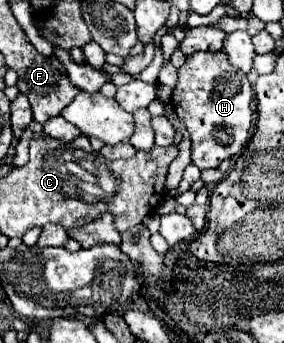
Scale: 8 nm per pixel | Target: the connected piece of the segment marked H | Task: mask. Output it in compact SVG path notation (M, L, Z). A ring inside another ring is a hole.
M196 52L196 54L188 56L184 66L178 68L178 86L174 88L172 100L182 102L182 110L178 110L176 116L186 126L186 130L190 134L192 164L196 164L200 170L218 168L224 158L236 156L244 148L244 144L248 142L250 130L254 128L254 122L256 122L254 90L246 78L246 74L228 64L224 52ZM202 84L208 84L208 88L202 90Z

